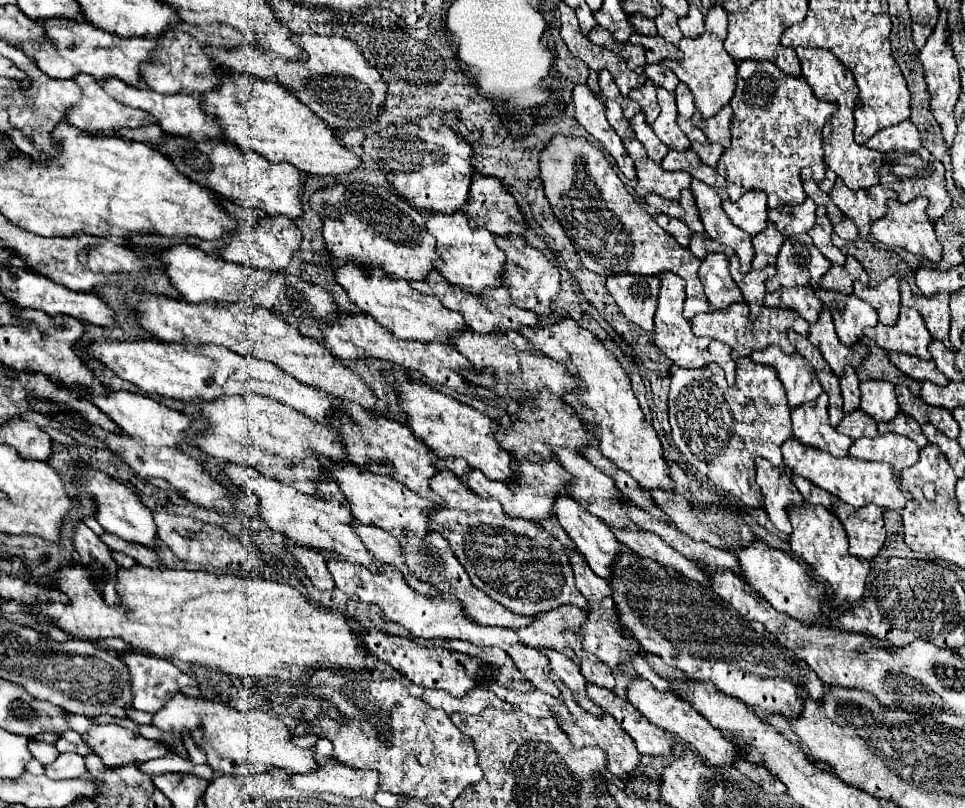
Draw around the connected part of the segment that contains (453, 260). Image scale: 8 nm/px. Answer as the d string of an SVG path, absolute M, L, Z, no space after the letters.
M463 212L455 214L433 214L431 220L427 218L425 228L429 234L437 238L437 254L439 262L435 268L445 276L447 282L465 288L469 292L479 294L485 288L501 286L501 270L505 264L505 254L495 246L495 236L483 228L471 228L469 220Z

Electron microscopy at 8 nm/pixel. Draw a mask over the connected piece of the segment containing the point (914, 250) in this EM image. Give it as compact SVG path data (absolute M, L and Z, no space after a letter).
M915 198L909 204L901 204L897 200L891 200L887 206L887 214L871 224L871 236L885 246L903 248L911 254L923 256L925 260L929 260L933 264L939 264L941 244L935 238L935 230L933 230L933 224L929 222L929 218L925 214L925 208L927 208L927 198Z

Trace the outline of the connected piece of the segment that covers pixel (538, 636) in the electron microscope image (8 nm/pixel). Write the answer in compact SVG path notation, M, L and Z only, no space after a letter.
M563 604L547 612L539 612L535 620L523 628L513 628L519 632L519 642L533 648L551 648L567 658L573 658L575 652L565 644L563 630L579 628L585 620L585 612L573 604Z

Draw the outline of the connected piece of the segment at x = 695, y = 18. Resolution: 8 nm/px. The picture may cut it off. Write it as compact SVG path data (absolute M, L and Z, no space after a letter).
M689 6L689 12L687 16L679 18L679 28L681 28L681 34L685 38L699 38L703 34L703 12L699 12L695 6Z

